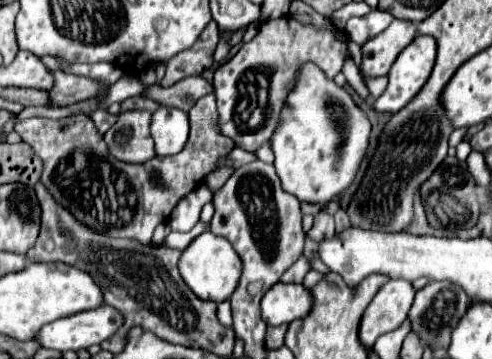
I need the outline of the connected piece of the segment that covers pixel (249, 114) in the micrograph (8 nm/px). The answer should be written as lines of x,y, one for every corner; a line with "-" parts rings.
291,16
261,22
257,36
251,42
245,42
233,58
215,70
213,88
217,96
221,132
239,148
257,152
261,144
271,138
279,122
279,110
293,86
297,68
303,62
315,62
329,78
335,78
335,74
343,68
347,52
347,46
333,36
331,28
321,30
311,24
301,24

